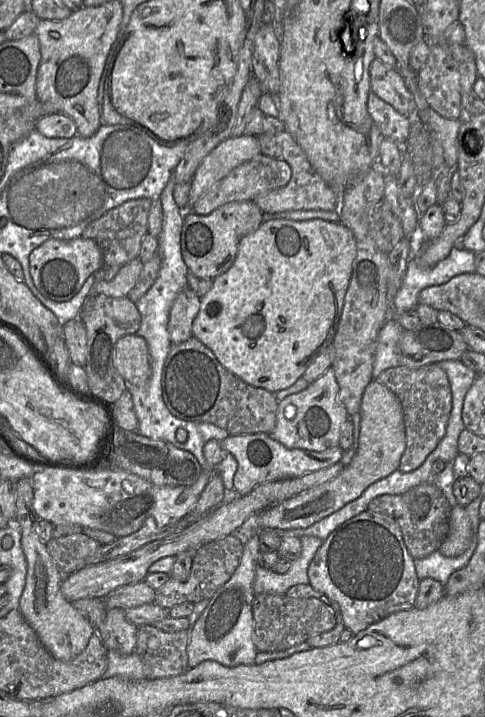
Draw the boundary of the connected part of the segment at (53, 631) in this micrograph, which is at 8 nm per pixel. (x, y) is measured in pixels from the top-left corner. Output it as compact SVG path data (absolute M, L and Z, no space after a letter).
M21 478L14 482L14 495L15 520L21 529L20 543L27 561L26 583L18 610L54 658L70 661L84 651L94 628L62 594L64 575L48 552L46 542L41 541L36 531L37 523L41 519L32 507L33 488L30 478Z

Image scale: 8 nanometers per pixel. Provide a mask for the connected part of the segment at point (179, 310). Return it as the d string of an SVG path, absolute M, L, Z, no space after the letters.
M190 287L176 296L171 308L168 334L173 344L180 344L193 337L192 325L200 310L201 297Z

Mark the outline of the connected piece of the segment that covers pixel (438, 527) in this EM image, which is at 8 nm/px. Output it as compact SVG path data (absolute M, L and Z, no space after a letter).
M421 484L403 494L378 496L369 503L367 510L388 515L399 524L404 543L413 559L425 558L438 551L449 531L451 506L434 484Z

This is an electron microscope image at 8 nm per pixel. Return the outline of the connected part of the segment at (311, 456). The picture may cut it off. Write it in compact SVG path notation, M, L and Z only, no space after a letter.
M265 433L229 435L220 444L222 449L232 454L238 463L237 471L233 478L233 492L228 492L228 494L236 496L245 496L257 486L267 482L300 477L329 467L340 462L344 452L340 446L320 452L305 449L289 449L275 440L272 435Z

